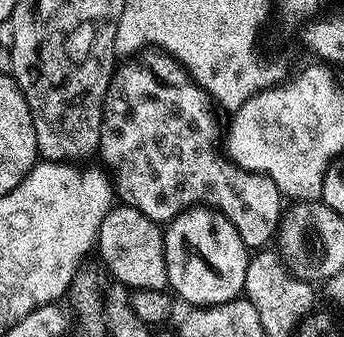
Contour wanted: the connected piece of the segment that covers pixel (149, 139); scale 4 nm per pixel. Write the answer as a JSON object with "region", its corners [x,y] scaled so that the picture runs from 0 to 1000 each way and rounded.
{"region":[[[503,243],[503,267],[468,273],[456,315],[433,315],[427,344],[404,338],[398,362],[352,368],[352,380],[323,380],[317,368],[299,368],[282,451],[291,466],[299,460],[297,484],[314,501],[334,499],[328,546],[343,591],[366,614],[410,623],[422,647],[451,656],[465,671],[512,653],[547,620],[570,611],[608,614],[660,647],[666,659],[677,659],[677,671],[701,694],[701,718],[712,718],[721,742],[773,739],[785,727],[776,721],[797,700],[802,709],[814,685],[817,656],[826,650],[826,585],[814,582],[805,552],[776,522],[744,510],[715,510],[651,469],[640,448],[634,457],[622,439],[625,401],[634,392],[640,401],[642,380],[625,371],[625,344],[613,335],[619,303],[576,249],[541,246]]]}

